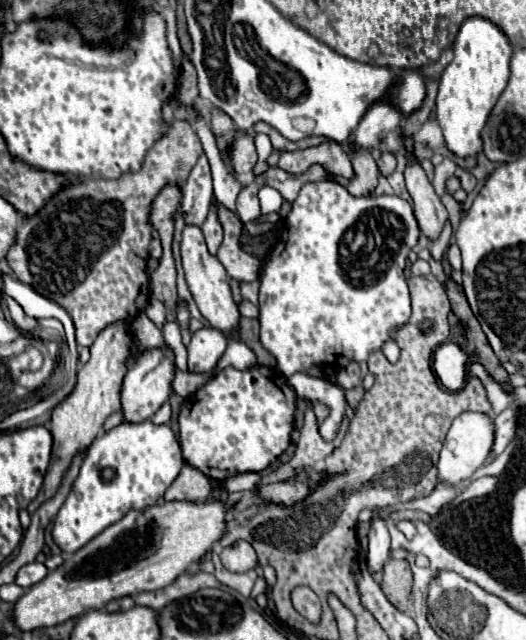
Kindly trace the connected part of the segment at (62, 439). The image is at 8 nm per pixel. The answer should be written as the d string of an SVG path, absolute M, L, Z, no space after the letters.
M124 321L112 323L100 331L90 347L90 359L78 371L78 383L74 391L52 409L50 417L50 433L52 433L52 457L44 477L44 485L40 491L42 499L50 499L60 487L62 475L68 469L76 451L90 447L96 433L102 431L104 421L120 409L120 387L122 379L128 371L128 359L132 351L132 335Z

